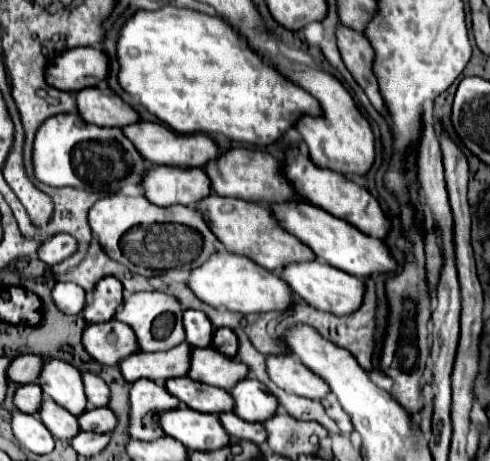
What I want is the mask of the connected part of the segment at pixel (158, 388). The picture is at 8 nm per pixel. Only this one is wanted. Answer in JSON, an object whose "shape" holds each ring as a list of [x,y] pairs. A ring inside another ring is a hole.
{"shape":[[[137,380],[131,384],[131,424],[129,434],[141,442],[153,442],[155,438],[163,438],[163,430],[159,426],[161,414],[167,410],[179,408],[179,400],[171,398],[163,384],[153,380]]]}

